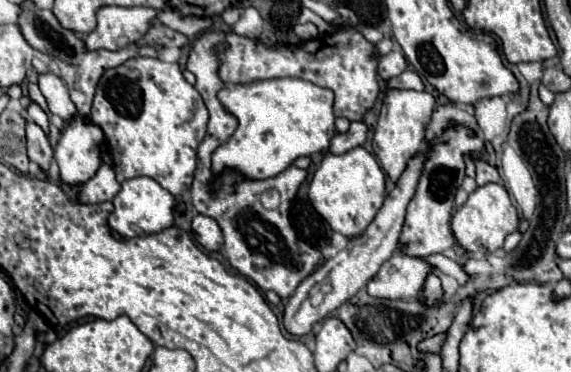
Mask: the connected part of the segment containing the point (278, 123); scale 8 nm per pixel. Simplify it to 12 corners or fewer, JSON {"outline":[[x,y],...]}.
{"outline":[[297,77],[229,83],[239,125],[213,153],[269,179],[329,149],[333,93]]}

